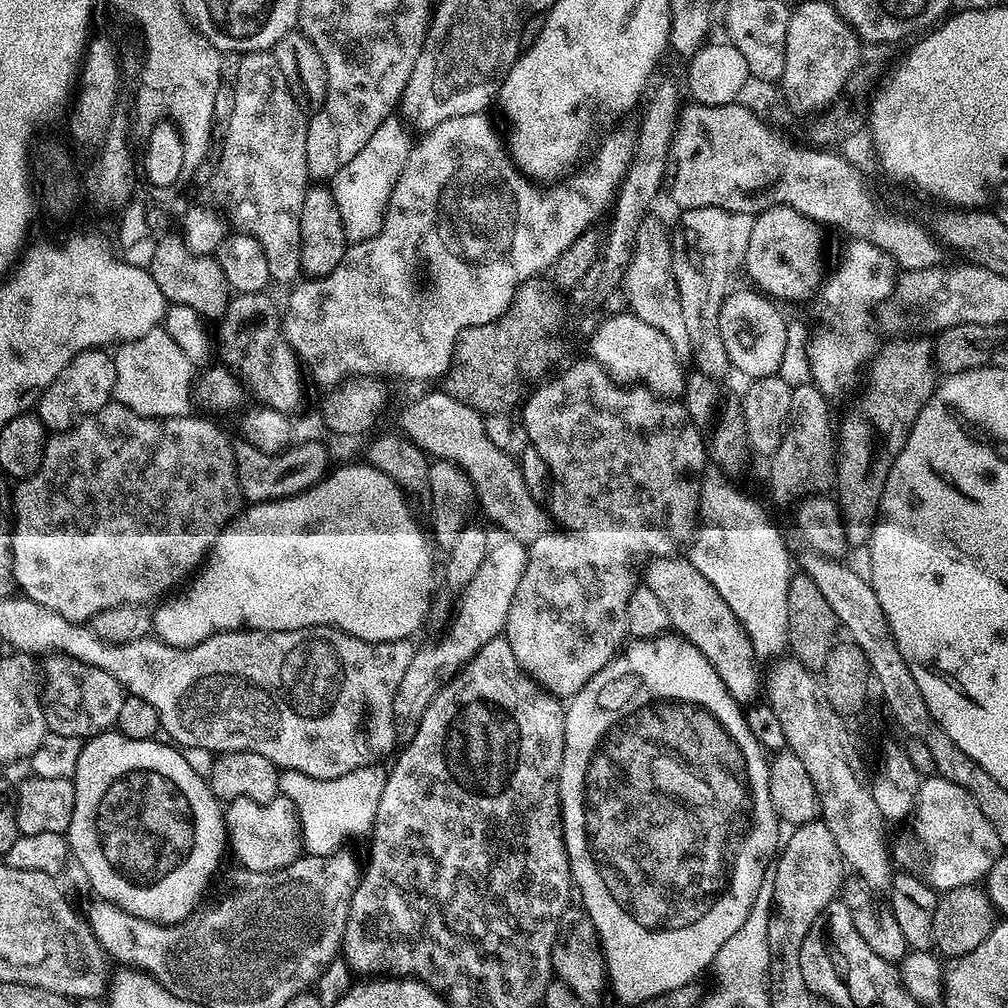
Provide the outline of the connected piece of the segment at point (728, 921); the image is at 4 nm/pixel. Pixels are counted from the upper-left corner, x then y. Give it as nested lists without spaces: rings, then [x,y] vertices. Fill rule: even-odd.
[[[679,634],[655,636],[653,640],[633,639],[623,649],[622,654],[612,659],[598,674],[594,674],[594,678],[590,678],[590,682],[586,682],[586,686],[582,686],[582,690],[578,690],[575,696],[567,701],[563,716],[564,753],[560,756],[558,775],[560,778],[560,818],[564,822],[564,845],[568,851],[568,869],[572,871],[572,882],[578,889],[578,896],[580,892],[581,901],[579,900],[579,903],[596,927],[596,933],[600,939],[600,948],[604,951],[604,967],[608,970],[611,995],[613,992],[624,1004],[643,1006],[648,1000],[658,998],[678,986],[693,983],[699,972],[706,971],[710,966],[713,967],[718,950],[722,950],[722,946],[726,946],[726,941],[738,931],[738,926],[742,926],[742,922],[746,922],[746,914],[750,914],[750,910],[754,906],[754,898],[758,898],[758,886],[762,886],[762,878],[769,875],[770,872],[770,862],[768,866],[767,856],[775,857],[778,852],[778,817],[771,806],[770,790],[768,789],[770,760],[765,749],[761,747],[747,728],[745,713],[742,711],[741,705],[737,704],[735,698],[728,693],[726,686],[722,686],[722,678],[718,678],[714,666],[710,666],[710,662],[706,662],[706,658],[699,650],[687,638]]]

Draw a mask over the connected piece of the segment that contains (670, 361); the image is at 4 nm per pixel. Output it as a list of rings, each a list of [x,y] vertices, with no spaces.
[[[598,322],[593,332],[591,357],[599,361],[613,379],[627,384],[642,383],[657,395],[678,396],[683,393],[687,380],[686,370],[682,368],[681,357],[671,337],[661,327],[604,328]]]

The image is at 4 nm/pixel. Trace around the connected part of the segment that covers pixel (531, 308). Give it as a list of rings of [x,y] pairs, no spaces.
[[[543,275],[530,277],[514,294],[507,310],[494,322],[470,326],[458,334],[452,364],[442,380],[443,391],[451,395],[457,405],[465,404],[479,414],[511,413],[512,407],[516,403],[517,407],[529,395],[533,385],[543,381],[571,350],[569,301],[565,293],[563,296],[556,289],[554,281],[544,279],[548,278]]]

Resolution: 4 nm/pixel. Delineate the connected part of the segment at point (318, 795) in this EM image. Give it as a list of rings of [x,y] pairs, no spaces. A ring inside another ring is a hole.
[[[364,768],[350,770],[338,778],[309,778],[298,770],[284,770],[280,773],[280,790],[283,799],[296,808],[300,819],[302,848],[310,856],[330,856],[341,851],[347,840],[355,836],[367,837],[378,814],[378,802],[384,788],[364,788]],[[356,776],[356,788],[348,788],[344,780]]]

